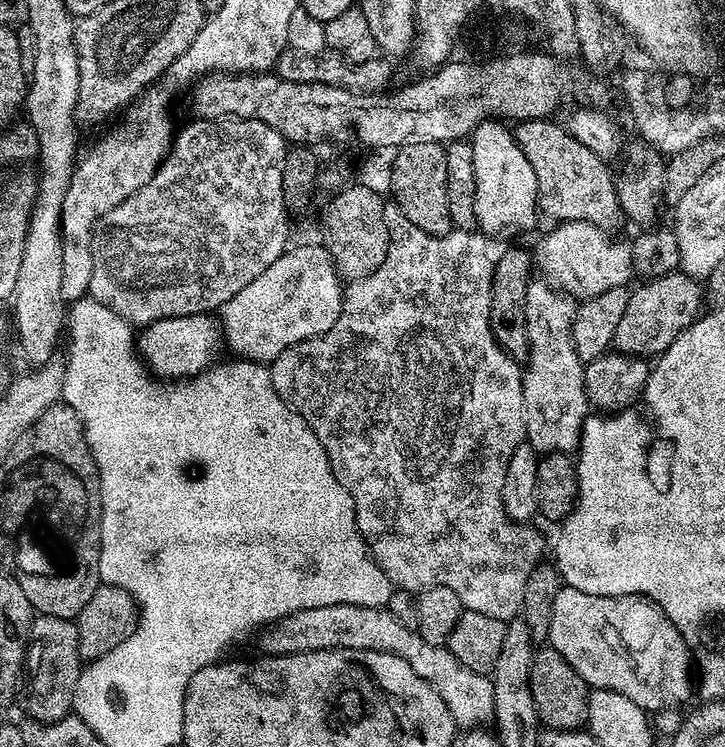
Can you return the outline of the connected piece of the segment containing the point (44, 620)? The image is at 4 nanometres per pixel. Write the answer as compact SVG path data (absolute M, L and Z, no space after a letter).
M37 615L32 621L32 635L26 657L26 683L22 704L27 715L41 724L56 722L73 711L76 687L80 681L82 657L75 620Z

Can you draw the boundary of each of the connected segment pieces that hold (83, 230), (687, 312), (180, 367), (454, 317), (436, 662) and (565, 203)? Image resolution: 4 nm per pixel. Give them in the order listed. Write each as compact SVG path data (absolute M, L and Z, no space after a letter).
M152 86L147 89L131 105L128 117L124 125L113 136L108 136L88 157L77 163L70 186L66 190L66 198L62 202L62 214L60 215L60 237L62 238L62 294L65 301L75 302L85 299L89 295L88 287L90 278L94 274L94 250L92 249L92 231L100 217L105 216L118 202L130 198L146 182L150 182L152 175L160 169L174 141L174 127L172 128L172 116L168 113L168 103L172 100L172 92L168 88Z
M682 270L651 277L641 288L631 289L618 330L614 330L612 348L621 356L660 357L674 338L701 315L700 303L705 300L706 292L701 281L695 276L687 276Z
M208 314L166 318L147 325L141 332L144 333L139 333L138 336L139 355L142 357L149 373L164 382L183 382L199 376L201 372L207 372L217 363L216 355L219 354L220 348L222 352L222 329L219 323Z
M388 202L384 205L384 217L386 218L386 230L388 231L388 249L386 250L386 262L382 262L382 266L378 266L378 270L374 270L374 274L370 274L361 280L353 280L345 287L344 290L344 305L342 306L342 314L338 318L338 322L334 322L334 326L330 326L330 330L326 330L326 334L315 336L309 340L303 340L300 344L290 346L282 354L278 354L278 358L271 361L272 381L274 382L274 390L278 390L278 394L285 402L294 409L295 412L302 417L310 426L310 430L314 430L314 434L318 434L318 442L322 442L322 450L326 450L326 458L330 462L330 470L334 470L334 478L338 478L338 482L342 482L342 486L346 486L346 490L354 498L354 510L356 511L356 521L358 522L358 530L362 534L362 538L368 544L368 550L372 557L376 559L376 565L392 579L393 585L397 589L413 594L419 593L425 588L433 588L434 586L450 586L450 590L454 590L454 594L458 594L458 598L464 604L465 609L478 614L490 614L490 618L498 618L502 621L510 621L517 619L521 615L524 607L524 595L526 594L526 584L537 564L541 563L544 552L544 540L540 537L540 532L536 528L531 528L533 525L528 522L517 522L511 520L506 514L504 503L502 502L502 486L506 482L506 470L508 469L508 459L518 445L525 443L528 431L526 430L526 402L522 398L522 386L524 378L522 368L517 357L509 356L505 352L504 347L499 344L492 333L490 322L490 306L492 305L492 279L494 278L494 270L496 269L496 258L498 248L493 241L477 230L474 232L461 232L453 230L447 236L431 236L426 234L426 230L418 230L418 226L414 226L414 222L410 222L410 218L406 218L406 214L402 214L402 210L395 202Z
M331 604L322 608L300 610L293 616L283 616L281 620L267 625L259 636L259 651L269 656L289 656L299 652L334 648L394 654L405 660L410 670L418 674L418 678L434 686L434 690L440 695L442 702L446 702L452 717L461 729L476 730L493 723L496 707L491 679L483 672L475 672L462 666L462 662L454 658L447 646L426 642L426 638L422 638L417 629L402 626L402 622L398 622L398 618L394 618L394 614L388 611L387 607L367 608L361 604Z
M551 119L525 120L517 123L514 135L526 162L534 166L538 182L541 213L553 216L553 221L581 220L605 230L613 230L622 221L620 199L616 193L616 180L609 165L594 150L582 146L578 138L568 133L563 123L551 124Z

